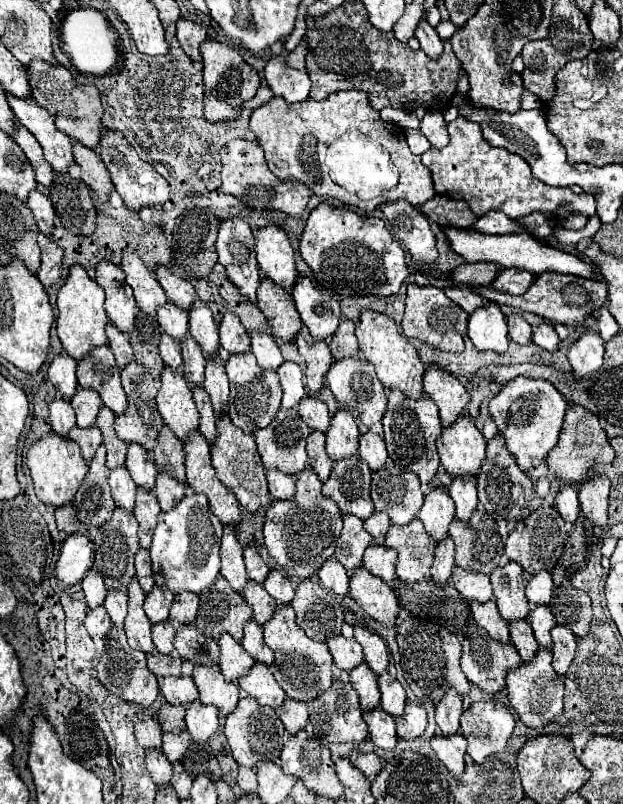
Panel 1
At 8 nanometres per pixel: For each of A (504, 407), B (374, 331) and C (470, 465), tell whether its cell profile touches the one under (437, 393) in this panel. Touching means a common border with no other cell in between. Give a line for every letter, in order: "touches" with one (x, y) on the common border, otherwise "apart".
A: apart
B: touches (422, 382)
C: touches (455, 420)

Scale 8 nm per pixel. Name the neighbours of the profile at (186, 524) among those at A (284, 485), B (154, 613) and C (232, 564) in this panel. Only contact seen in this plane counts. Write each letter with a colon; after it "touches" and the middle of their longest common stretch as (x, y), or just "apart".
A: apart
B: touches (165, 586)
C: touches (219, 549)

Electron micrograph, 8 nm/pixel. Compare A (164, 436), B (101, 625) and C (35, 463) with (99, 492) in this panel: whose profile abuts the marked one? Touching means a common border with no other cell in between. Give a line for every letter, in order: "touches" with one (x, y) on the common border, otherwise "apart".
A: apart
B: apart
C: touches (83, 480)

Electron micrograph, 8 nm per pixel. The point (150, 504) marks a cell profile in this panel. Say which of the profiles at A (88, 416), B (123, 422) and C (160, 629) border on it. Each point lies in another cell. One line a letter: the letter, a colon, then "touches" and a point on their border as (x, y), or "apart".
A: apart
B: apart
C: apart

